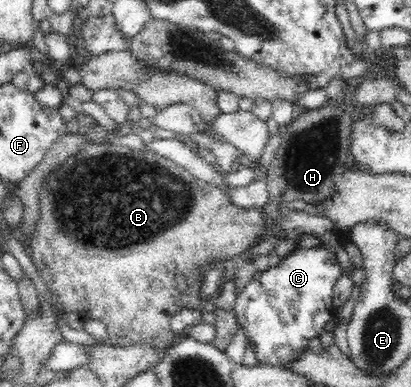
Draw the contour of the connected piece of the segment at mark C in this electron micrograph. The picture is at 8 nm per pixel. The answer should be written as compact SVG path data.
M329 245L296 246L288 256L273 262L267 271L245 284L235 301L234 312L259 364L285 367L293 356L308 349L313 336L321 335L336 322L333 287L343 273Z

